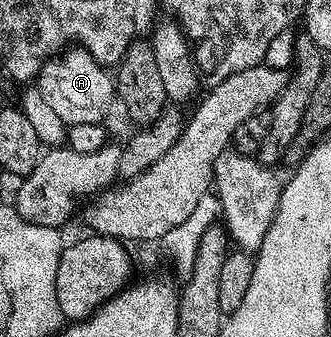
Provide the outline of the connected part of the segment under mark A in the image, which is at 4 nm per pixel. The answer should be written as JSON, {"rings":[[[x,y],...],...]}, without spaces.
{"rings":[[[80,47],[66,48],[46,60],[35,78],[35,88],[66,126],[100,122],[109,104],[115,101],[114,74],[106,66],[100,65],[88,50]]]}

